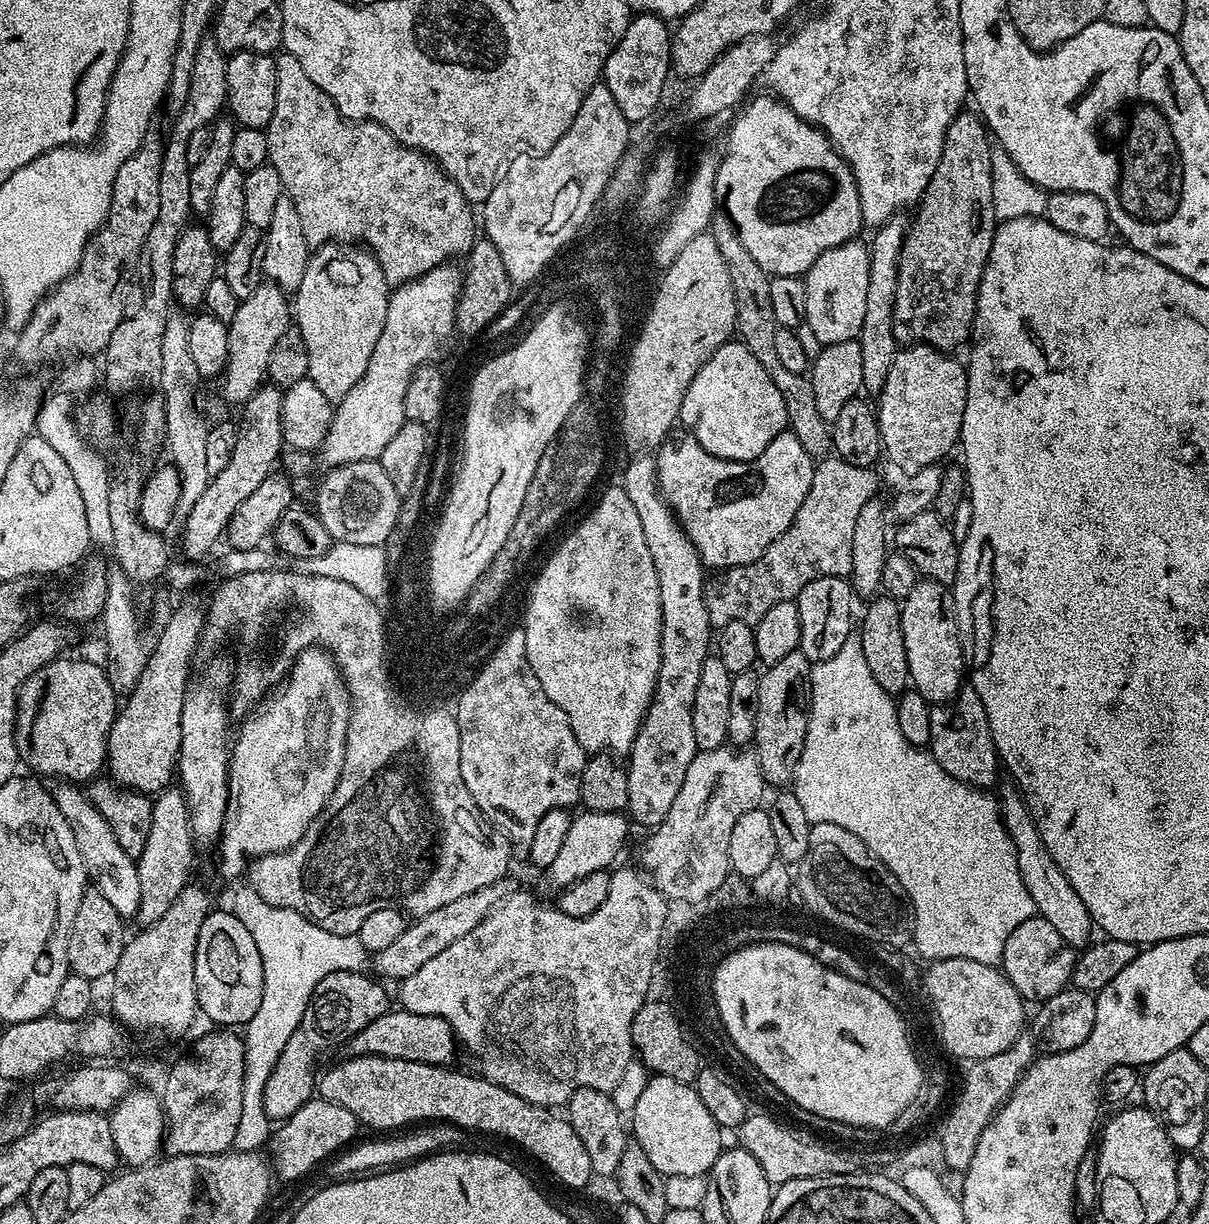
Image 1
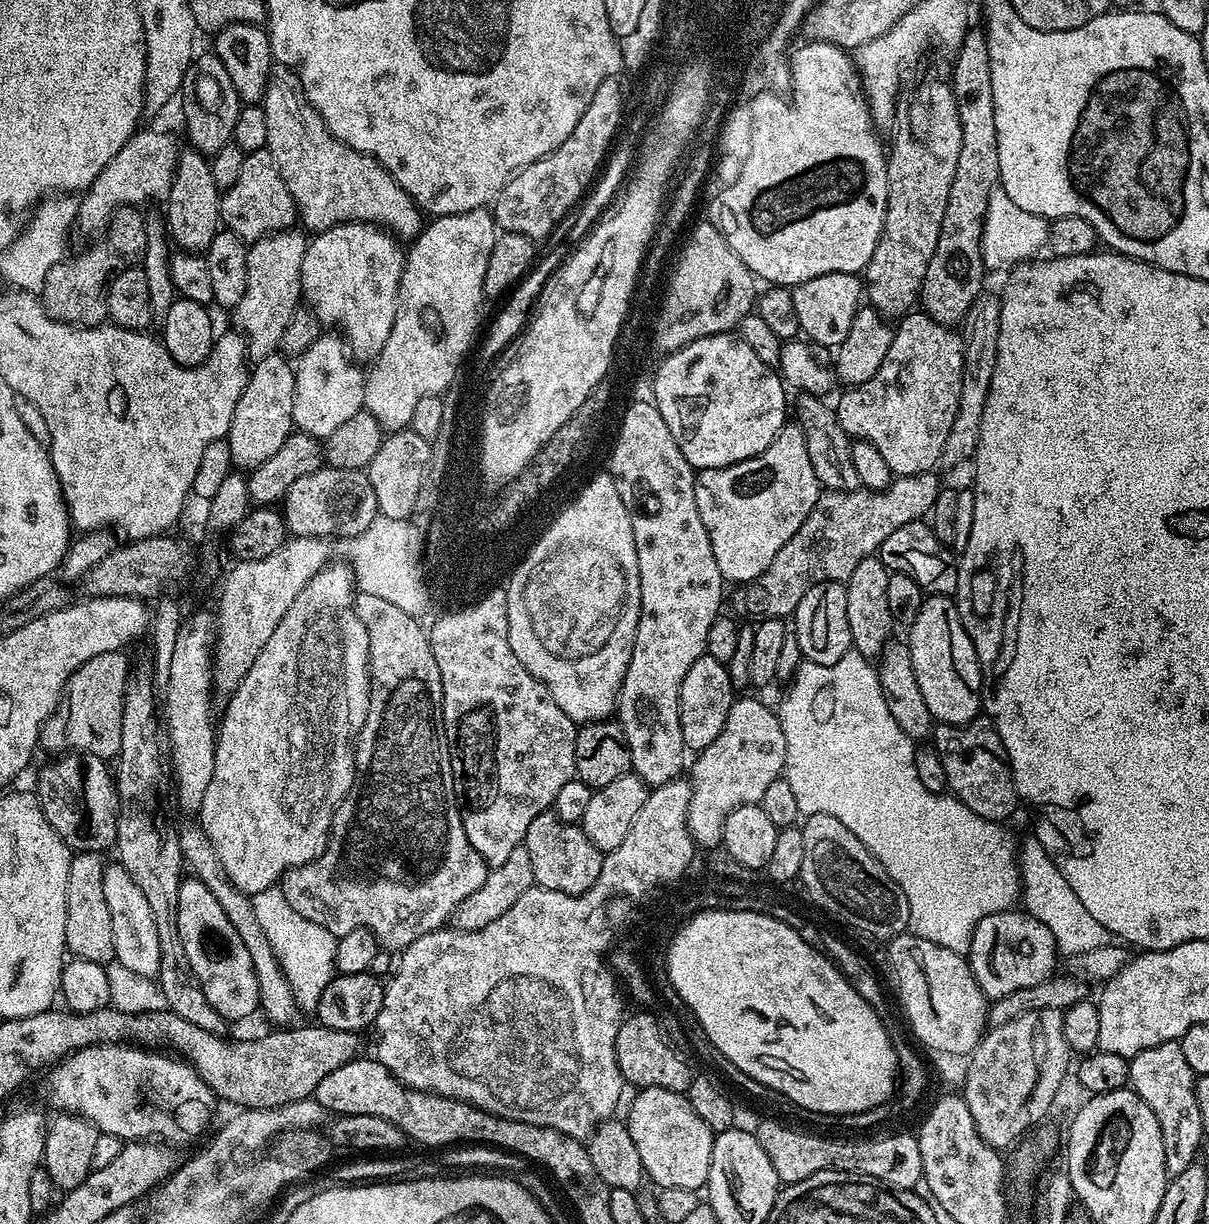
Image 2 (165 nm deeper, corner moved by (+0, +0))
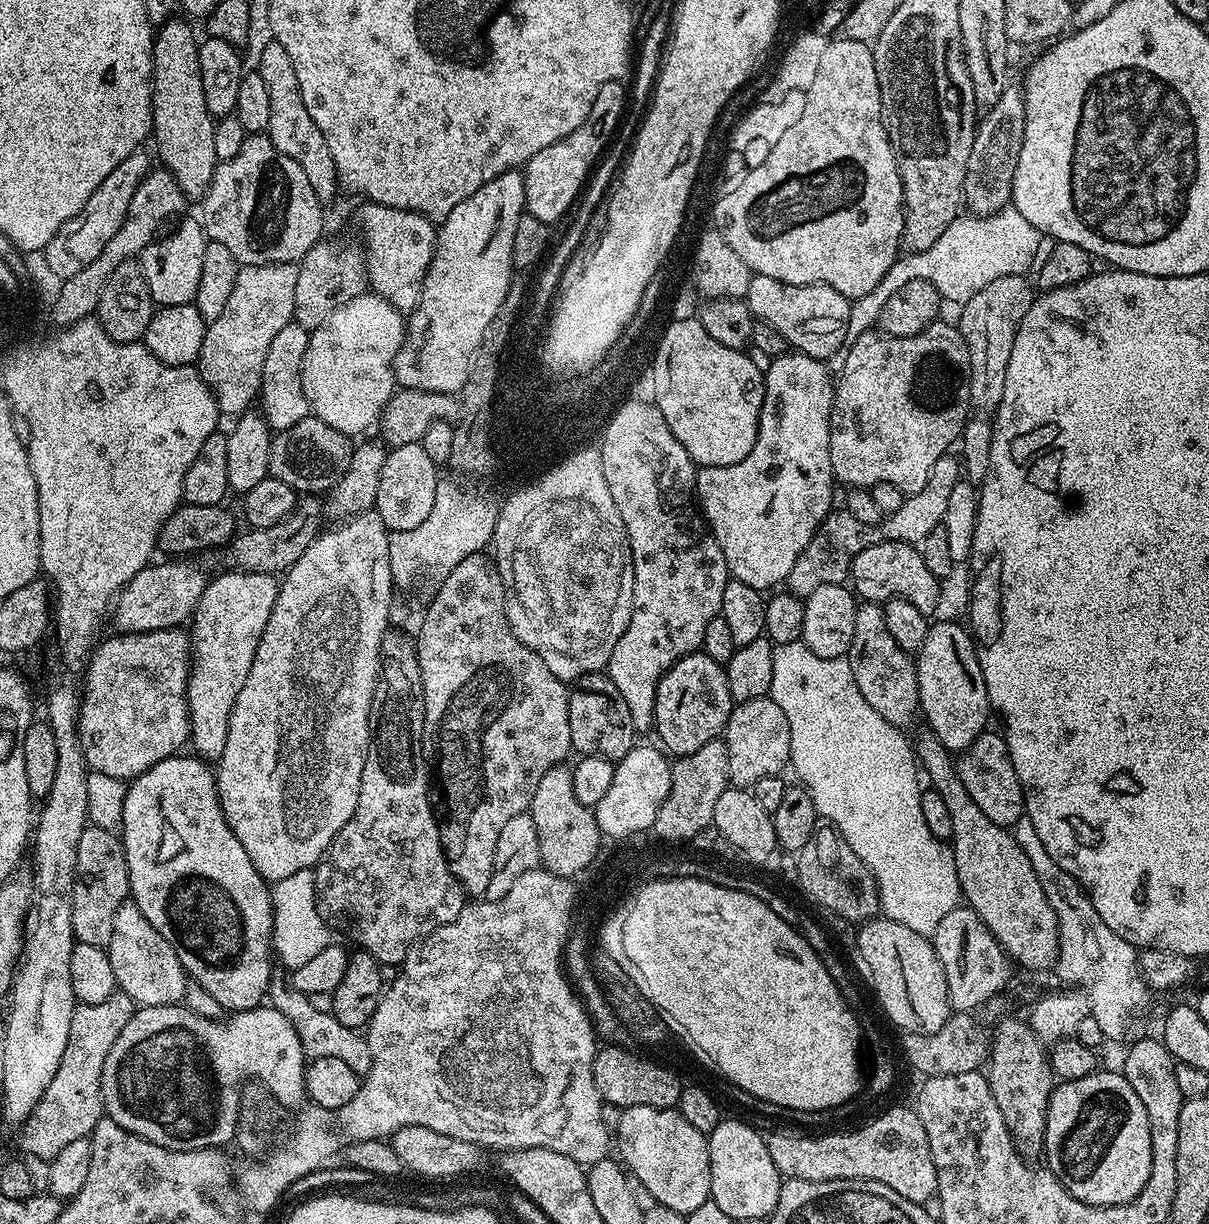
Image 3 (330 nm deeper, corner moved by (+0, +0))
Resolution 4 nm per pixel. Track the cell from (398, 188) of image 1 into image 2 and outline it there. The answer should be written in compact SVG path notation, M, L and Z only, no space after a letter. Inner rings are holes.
M273 67L262 107L266 114L266 147L294 198L299 223L304 223L309 233L325 232L335 224L363 222L375 224L404 242L420 235L422 213L412 196L374 157L346 146L330 134L291 68Z

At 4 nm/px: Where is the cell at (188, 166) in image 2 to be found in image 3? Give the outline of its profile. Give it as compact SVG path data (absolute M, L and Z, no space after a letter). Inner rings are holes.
M177 18L169 19L167 22L159 25L155 29L154 39L152 41L152 130L151 135L156 136L156 152L160 155L159 163L168 169L168 172L174 178L174 182L178 182L178 186L182 190L182 194L189 201L199 201L206 194L206 190L210 186L210 182L214 178L214 170L217 166L216 155L214 154L214 130L216 129L216 120L208 110L206 110L206 96L202 94L202 72L198 66L198 36L192 33L192 28L187 24L189 21L176 20Z

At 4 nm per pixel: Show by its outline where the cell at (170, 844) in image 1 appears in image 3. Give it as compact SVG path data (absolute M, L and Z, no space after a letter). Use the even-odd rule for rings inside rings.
M224 570L221 576L213 575L202 590L202 598L190 621L192 669L188 675L188 717L192 731L191 751L205 762L219 761L222 750L226 750L234 702L246 683L246 674L250 674L250 666L254 662L254 654L262 638L262 630L266 630L266 622L270 622L270 610L274 610L274 602L279 593L280 585L275 575L235 570Z

